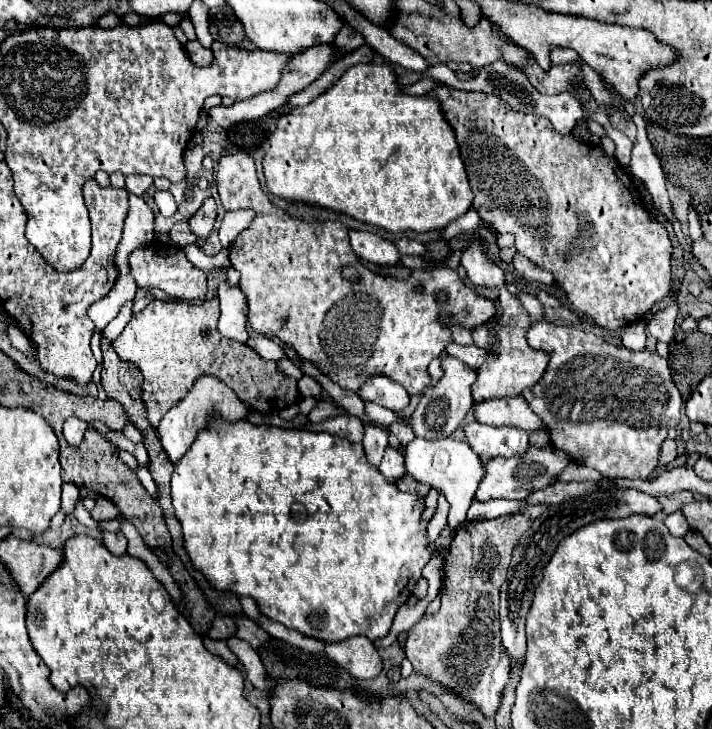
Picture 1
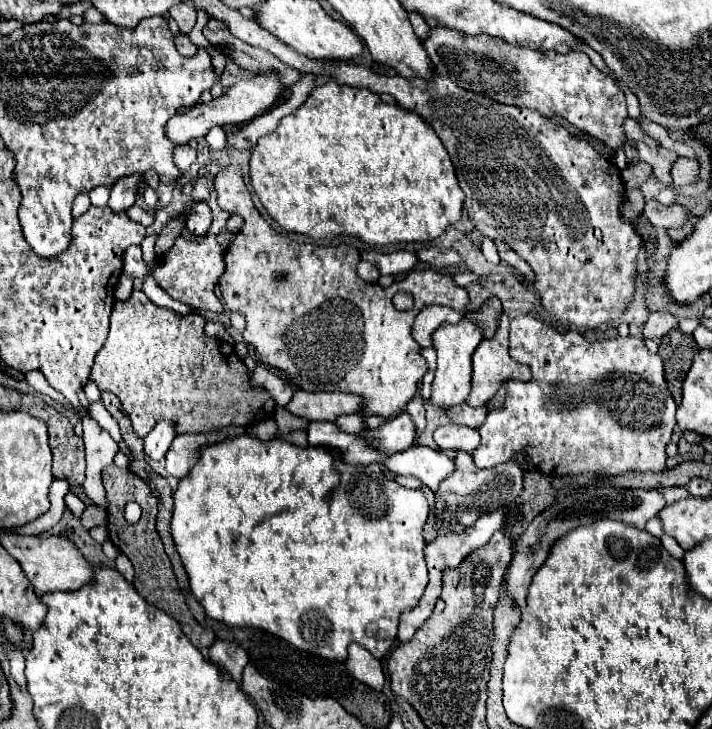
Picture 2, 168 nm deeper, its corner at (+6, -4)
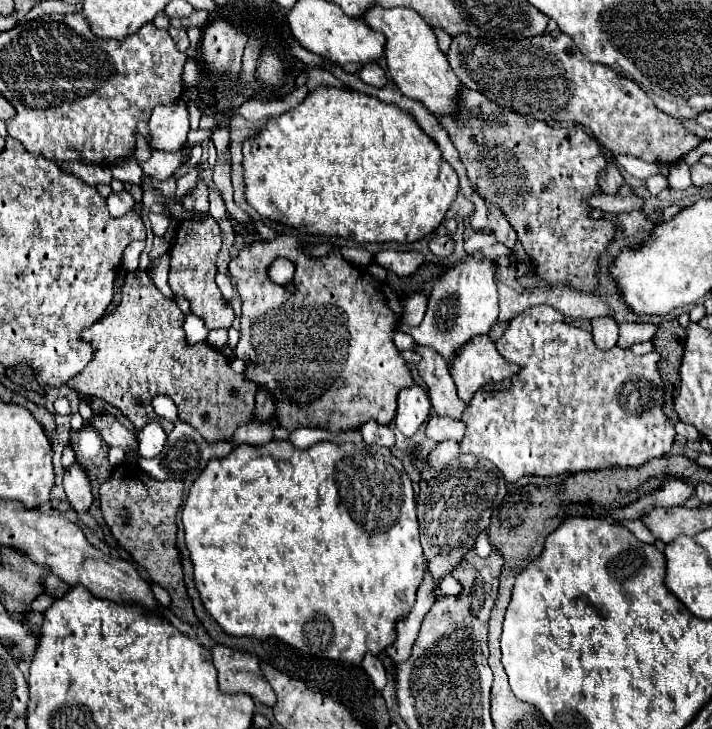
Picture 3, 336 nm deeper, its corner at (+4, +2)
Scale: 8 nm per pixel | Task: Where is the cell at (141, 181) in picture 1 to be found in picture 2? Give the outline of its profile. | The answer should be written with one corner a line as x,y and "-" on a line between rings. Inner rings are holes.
140,174
126,176
126,178
118,180
112,186
112,194
110,194
110,200
108,200
108,206
112,208
112,212
126,212
130,206
134,206
136,188
142,182
144,182
144,178

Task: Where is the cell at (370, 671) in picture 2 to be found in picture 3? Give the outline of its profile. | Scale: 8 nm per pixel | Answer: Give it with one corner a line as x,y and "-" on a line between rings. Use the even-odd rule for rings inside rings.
366,654
362,660
362,668
366,670
366,674
370,676
372,684
376,690
382,690
386,686
386,670
382,666
382,662
374,656
374,654

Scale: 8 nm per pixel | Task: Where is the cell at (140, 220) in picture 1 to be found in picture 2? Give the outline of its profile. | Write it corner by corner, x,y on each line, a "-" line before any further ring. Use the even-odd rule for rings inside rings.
134,204
128,212
126,212
134,222
138,222
138,224
142,224
142,226
150,226
152,222
154,222
154,216
152,216
152,212
148,212
148,210
144,210
144,208
140,208
138,204

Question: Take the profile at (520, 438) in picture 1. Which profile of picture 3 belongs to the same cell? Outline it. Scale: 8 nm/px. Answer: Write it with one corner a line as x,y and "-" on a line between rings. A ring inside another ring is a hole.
432,416
426,424
426,436
434,442
456,440
460,442
466,436
466,424
462,420
454,420
448,416

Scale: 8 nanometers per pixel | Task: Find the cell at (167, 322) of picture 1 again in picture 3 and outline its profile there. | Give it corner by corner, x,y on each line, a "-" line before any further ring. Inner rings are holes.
146,272
126,274
120,306
82,334
94,346
94,358
68,386
120,408
138,430
156,420
170,432
174,422
160,418
150,406
154,396
164,394
178,406
178,420
192,424
208,442
230,438
240,424
254,418
256,384
236,374
218,348
206,342
190,344
182,326
184,314
150,282

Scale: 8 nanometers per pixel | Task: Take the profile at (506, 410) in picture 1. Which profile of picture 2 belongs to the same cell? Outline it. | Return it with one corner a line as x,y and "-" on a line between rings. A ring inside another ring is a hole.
458,404
456,408
444,408
446,416
462,426
470,426
470,428
480,428
486,420
488,408
480,406
480,408
470,408
468,404

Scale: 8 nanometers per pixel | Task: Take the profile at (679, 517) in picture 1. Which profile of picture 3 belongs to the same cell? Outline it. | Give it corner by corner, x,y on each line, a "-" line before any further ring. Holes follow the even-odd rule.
638,520
638,522
624,522
624,526
630,528
630,532
632,532
638,540
644,540
644,542
654,542
654,540
656,540
654,534
652,534
652,530
650,530
642,520

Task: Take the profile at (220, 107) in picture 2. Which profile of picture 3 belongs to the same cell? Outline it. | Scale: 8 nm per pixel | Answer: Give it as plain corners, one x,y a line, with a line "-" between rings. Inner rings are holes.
184,100
158,106
148,122
152,134
154,150
180,150
186,144
186,136
190,130
190,114
188,104

